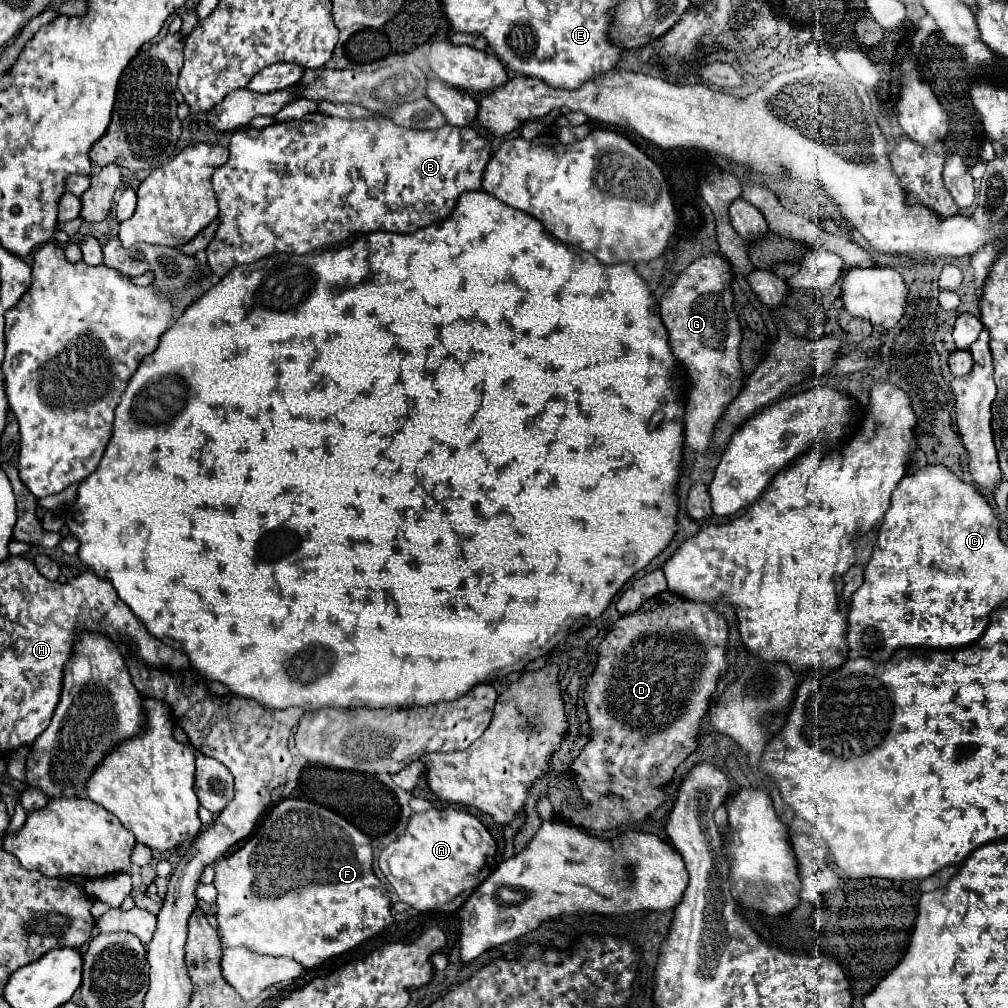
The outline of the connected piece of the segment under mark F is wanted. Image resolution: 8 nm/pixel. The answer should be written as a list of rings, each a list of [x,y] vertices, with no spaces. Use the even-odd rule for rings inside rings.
[[[305,800],[279,802],[241,850],[215,864],[215,918],[221,948],[245,946],[265,956],[289,956],[305,968],[355,950],[393,924],[389,892],[375,876],[371,862],[369,838],[339,814]]]

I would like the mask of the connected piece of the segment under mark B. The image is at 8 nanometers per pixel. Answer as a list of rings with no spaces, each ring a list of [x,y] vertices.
[[[315,112],[315,114],[309,114],[301,120],[279,122],[279,124],[271,124],[267,128],[261,128],[261,130],[239,128],[231,136],[229,160],[225,164],[221,164],[213,174],[213,190],[215,190],[217,204],[219,204],[219,228],[205,250],[209,266],[217,278],[223,278],[233,266],[251,264],[251,262],[257,262],[265,256],[279,254],[279,252],[307,254],[317,248],[343,242],[351,234],[357,234],[357,232],[375,232],[375,230],[401,232],[401,234],[417,232],[419,228],[425,228],[429,224],[445,220],[453,212],[457,200],[463,192],[481,190],[481,176],[483,176],[485,164],[489,164],[489,160],[491,160],[491,142],[487,138],[479,136],[477,130],[471,126],[453,128],[451,124],[445,124],[437,130],[411,130],[411,128],[401,128],[401,126],[393,124],[393,120],[387,120],[387,116],[371,116],[371,118],[361,118],[361,120],[341,120],[341,118],[331,118],[331,116]]]

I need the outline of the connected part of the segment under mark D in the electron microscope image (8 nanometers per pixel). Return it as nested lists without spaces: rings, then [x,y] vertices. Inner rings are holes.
[[[661,592],[627,618],[643,620],[639,620],[637,630],[627,622],[605,636],[599,644],[597,666],[585,686],[591,744],[587,744],[573,762],[573,770],[579,774],[579,788],[589,806],[563,808],[567,822],[581,826],[583,830],[609,830],[621,822],[617,816],[627,816],[627,824],[641,822],[663,802],[661,788],[671,782],[675,768],[695,750],[699,724],[707,712],[711,694],[715,692],[717,678],[727,670],[727,622],[711,606],[681,598],[673,592]]]

